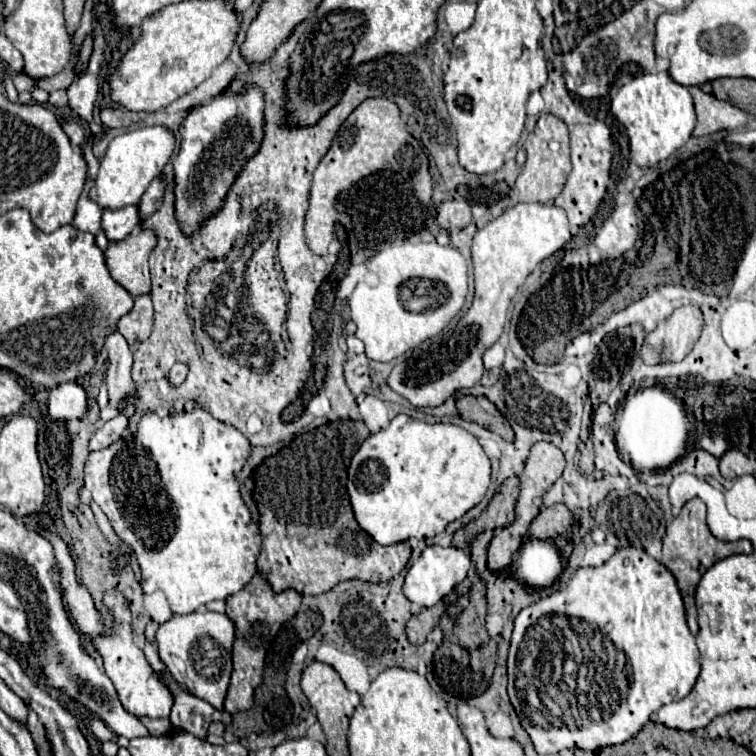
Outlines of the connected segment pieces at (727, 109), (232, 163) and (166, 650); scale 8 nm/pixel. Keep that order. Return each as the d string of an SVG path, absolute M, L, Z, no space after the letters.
M692 86L690 92L694 96L694 106L698 116L694 136L712 134L718 130L734 130L734 128L746 126L752 120L748 112L740 110L738 106L732 106L730 102L718 100L712 94L702 92L698 86Z
M252 88L246 94L222 94L212 104L194 108L184 120L182 144L174 160L176 170L176 218L186 236L196 234L198 226L212 216L230 190L242 164L254 156L262 142L262 90Z
M198 610L186 616L174 614L172 620L162 624L156 632L160 658L180 688L218 710L224 710L224 698L232 674L232 642L232 620L226 614L216 614L210 610Z

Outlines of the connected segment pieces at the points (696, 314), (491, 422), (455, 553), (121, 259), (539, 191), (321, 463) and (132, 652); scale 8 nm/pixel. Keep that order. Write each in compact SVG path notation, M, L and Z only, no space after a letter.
M680 306L666 320L664 352L662 360L680 362L700 338L702 332L702 312L698 306Z
M460 396L456 400L456 408L464 420L482 424L484 428L500 434L506 442L514 440L514 432L512 432L510 424L506 422L506 418L484 396L478 396L478 398L476 396Z
M428 546L422 556L418 558L418 562L412 564L412 568L408 570L406 574L406 580L404 580L404 596L418 604L420 608L430 608L430 606L436 606L444 596L448 596L454 586L458 586L464 578L466 578L466 572L470 568L470 556L464 554L462 550L458 548L442 548L442 546Z
M134 230L120 242L108 242L106 264L112 278L122 284L132 296L150 292L148 256L156 246L154 230Z
M542 114L532 134L528 134L524 148L526 148L528 160L516 180L516 186L512 188L512 204L516 202L540 202L540 204L554 202L554 198L564 188L568 172L572 170L566 124L554 114Z
M326 424L326 426L320 426L312 432L306 432L298 438L294 438L294 442L280 450L276 456L270 456L268 460L264 460L256 474L254 474L254 482L256 482L256 488L254 488L254 500L260 508L260 530L262 530L262 550L260 550L260 556L258 556L258 572L268 578L268 582L272 584L274 592L282 592L282 590L296 590L304 596L308 594L322 594L322 592L328 592L330 588L334 588L338 582L344 582L344 580L352 580L352 578L358 578L358 580L364 580L364 582L370 582L370 584L378 584L378 582L388 582L392 580L398 572L402 572L410 560L410 546L406 542L398 542L398 544L390 544L390 546L380 546L378 542L374 542L356 522L354 518L354 512L352 512L352 506L350 506L350 498L348 498L348 492L346 492L346 478L348 478L348 472L346 472L346 466L344 466L344 460L340 456L340 450L338 450L338 436L336 436L336 430L332 428L332 424Z
M110 590L104 596L104 604L110 608L110 612L114 616L114 622L116 622L116 628L108 628L106 634L96 636L94 638L94 646L96 646L98 654L102 656L104 670L108 674L108 678L112 680L124 710L134 714L134 716L138 716L138 718L142 718L142 716L168 718L170 716L170 708L174 704L174 698L172 698L170 690L156 678L152 666L144 658L144 652L132 640L130 610L128 610L128 606L124 602L124 596L120 592L116 592L116 590Z

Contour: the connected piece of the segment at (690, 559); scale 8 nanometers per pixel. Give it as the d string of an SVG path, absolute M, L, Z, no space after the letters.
M692 498L684 504L684 508L680 510L680 514L668 524L666 528L666 536L662 540L662 564L672 572L672 576L676 578L678 590L684 598L684 606L686 606L686 618L688 618L688 626L692 634L698 634L698 622L696 622L696 606L694 606L694 592L696 586L702 578L702 574L716 564L718 560L724 560L732 554L750 554L754 548L750 544L750 540L736 540L736 542L722 542L718 538L712 536L712 532L708 530L706 524L706 504L700 498Z

